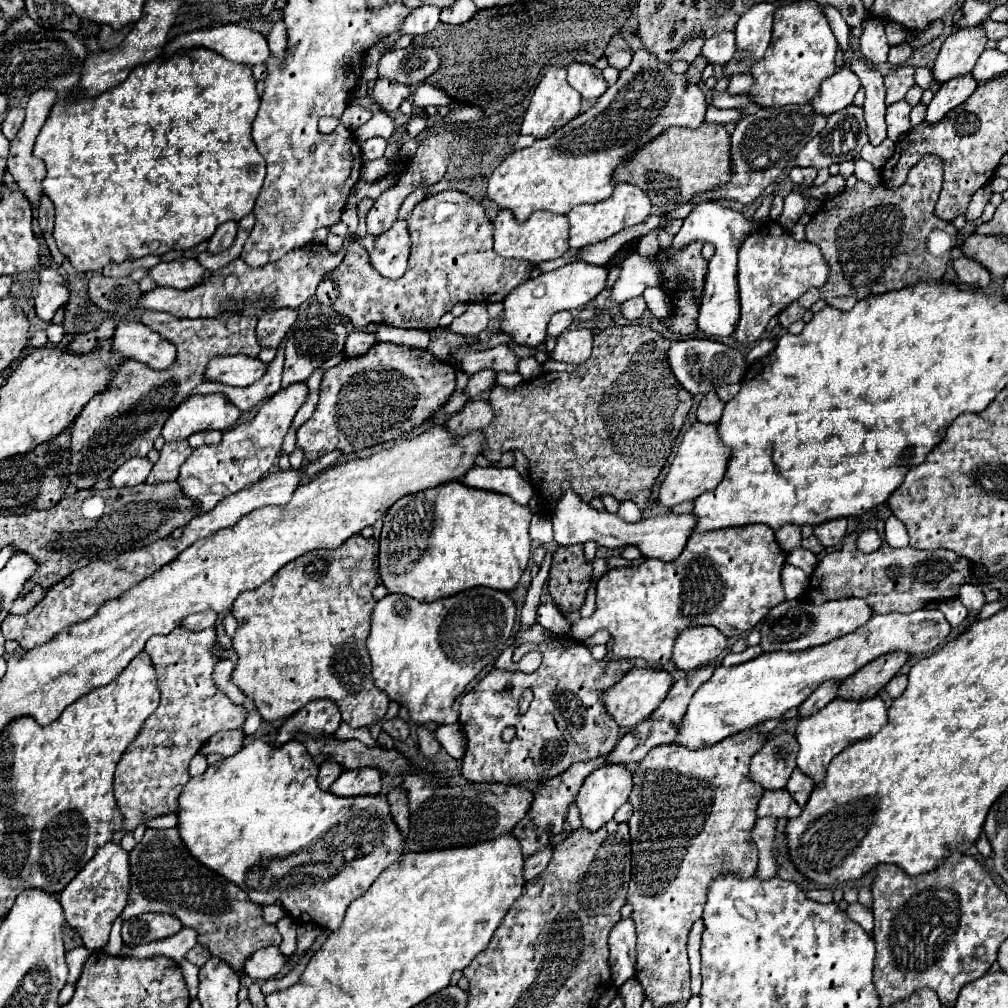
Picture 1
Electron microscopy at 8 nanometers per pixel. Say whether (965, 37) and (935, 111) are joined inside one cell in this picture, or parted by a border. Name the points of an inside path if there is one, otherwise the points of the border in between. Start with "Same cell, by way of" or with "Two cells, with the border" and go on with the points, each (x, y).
Two cells, with the border (938, 84), (947, 82), (951, 79), (956, 79), (956, 76), (963, 76), (964, 74), (972, 73)

